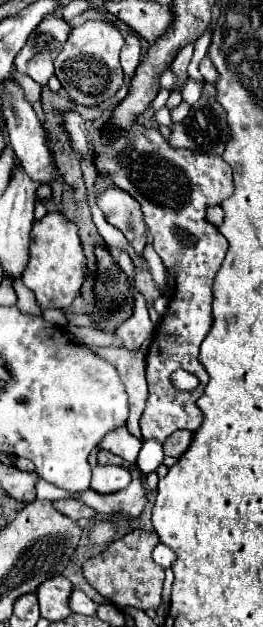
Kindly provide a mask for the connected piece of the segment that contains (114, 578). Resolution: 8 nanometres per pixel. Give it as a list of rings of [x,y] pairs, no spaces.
[[[134,530],[120,540],[112,542],[104,552],[86,560],[82,564],[82,572],[86,580],[114,606],[132,606],[140,610],[158,608],[162,600],[162,586],[164,586],[164,568],[160,568],[152,560],[152,548],[156,546],[158,536],[148,530]]]

